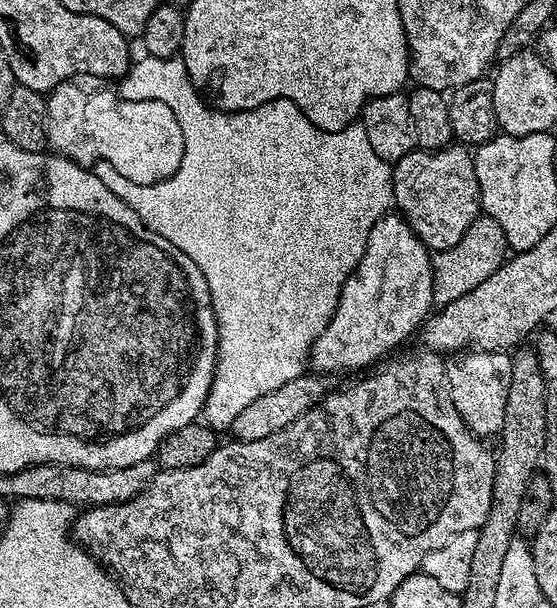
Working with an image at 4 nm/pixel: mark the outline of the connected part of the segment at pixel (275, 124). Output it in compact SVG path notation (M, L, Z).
M141 56L138 62L136 59L130 65L125 77L120 79L119 86L123 98L127 101L132 98L161 98L165 106L173 106L173 114L177 114L175 122L183 138L181 158L171 174L161 178L155 176L155 180L151 182L135 182L129 176L125 176L119 168L103 161L96 163L95 173L99 176L99 180L103 180L103 184L107 184L107 188L111 188L111 192L115 192L115 196L119 196L119 200L123 200L133 209L135 216L139 216L139 220L143 220L143 224L147 224L151 232L163 236L163 240L171 240L171 244L175 244L175 248L179 248L179 252L183 252L183 256L189 257L198 266L199 272L203 272L203 280L207 280L217 321L217 367L213 373L213 383L207 392L203 418L213 431L228 431L235 424L235 416L239 416L243 408L259 400L259 396L267 396L267 392L275 392L283 388L283 384L288 384L306 373L309 351L312 350L315 340L319 340L323 328L327 328L339 302L343 284L353 275L353 269L357 267L367 248L367 236L371 228L375 228L378 220L390 213L394 205L393 172L390 163L375 156L375 151L371 149L371 143L367 140L367 132L360 124L344 126L342 130L322 130L321 127L311 124L305 111L294 104L291 98L278 98L254 110L226 112L213 109L204 97L198 94L193 81L187 76L187 66L182 64L180 57Z

